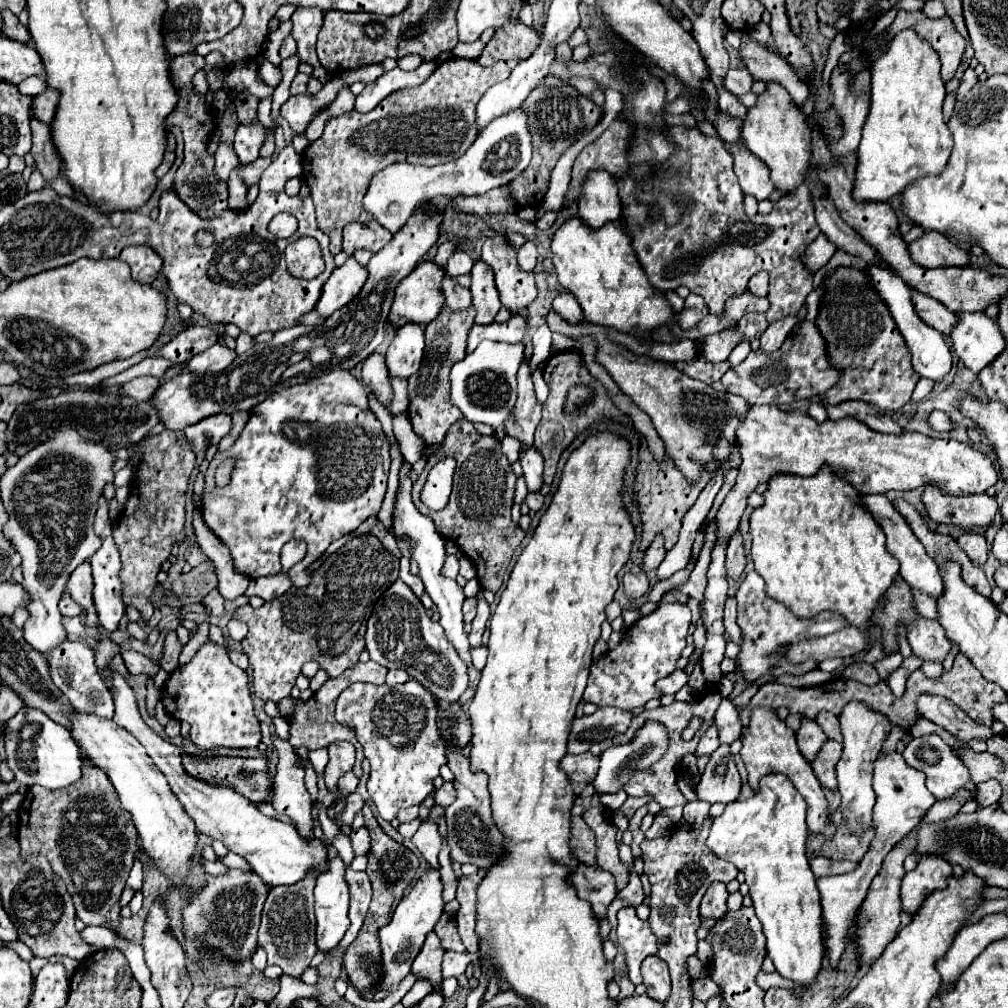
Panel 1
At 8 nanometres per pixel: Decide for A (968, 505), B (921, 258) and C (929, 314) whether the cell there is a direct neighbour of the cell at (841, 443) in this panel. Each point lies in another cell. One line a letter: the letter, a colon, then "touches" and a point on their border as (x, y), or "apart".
A: touches (953, 495)
B: apart
C: apart

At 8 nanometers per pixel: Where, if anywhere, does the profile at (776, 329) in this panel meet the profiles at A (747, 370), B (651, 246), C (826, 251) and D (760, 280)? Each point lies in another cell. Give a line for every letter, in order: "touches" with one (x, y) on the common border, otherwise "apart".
A: touches (783, 341)
B: touches (783, 316)
C: apart
D: apart

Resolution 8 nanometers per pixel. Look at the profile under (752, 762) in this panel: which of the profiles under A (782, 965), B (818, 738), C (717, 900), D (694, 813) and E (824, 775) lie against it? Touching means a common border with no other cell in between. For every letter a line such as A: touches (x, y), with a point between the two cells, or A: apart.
A: touches (795, 789)
B: touches (799, 749)
C: apart
D: apart
E: touches (817, 777)

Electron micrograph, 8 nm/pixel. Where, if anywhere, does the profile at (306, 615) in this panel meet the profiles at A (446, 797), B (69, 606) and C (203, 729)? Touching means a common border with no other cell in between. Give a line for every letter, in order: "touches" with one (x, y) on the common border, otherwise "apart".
A: apart
B: apart
C: touches (251, 684)

